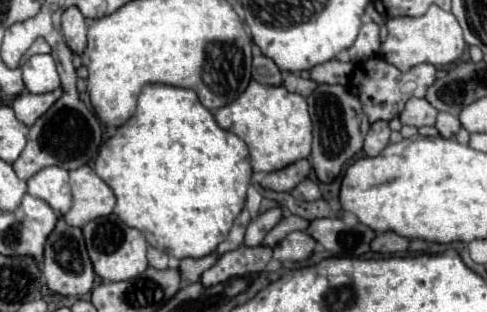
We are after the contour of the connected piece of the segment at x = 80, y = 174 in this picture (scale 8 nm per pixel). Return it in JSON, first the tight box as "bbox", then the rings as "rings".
{"bbox":[64,165,116,227],"rings":[[[84,165],[70,171],[70,187],[74,205],[64,215],[64,221],[68,225],[84,227],[88,221],[112,213],[116,197],[92,167]]]}

